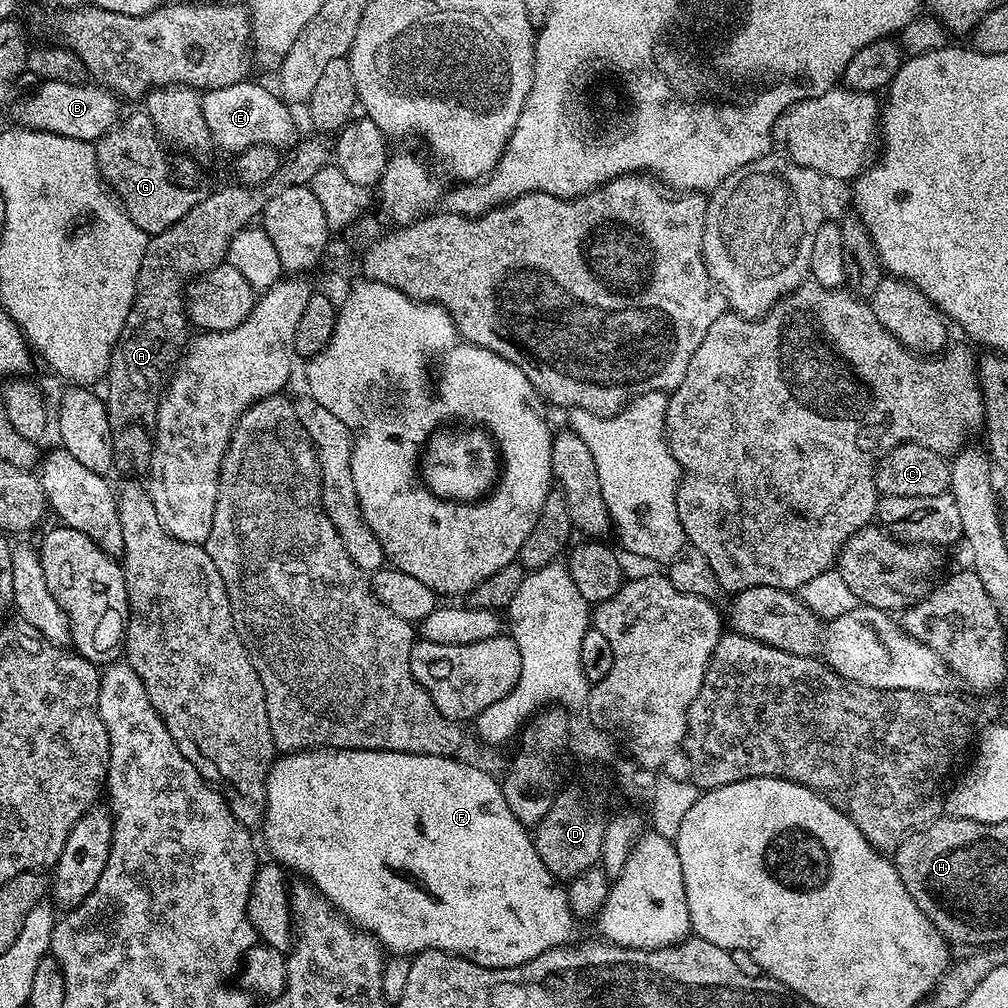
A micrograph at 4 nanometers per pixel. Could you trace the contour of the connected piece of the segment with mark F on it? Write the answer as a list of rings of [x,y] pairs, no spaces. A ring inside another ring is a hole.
[[[310,748],[303,752],[285,752],[272,761],[266,782],[266,810],[264,811],[264,844],[275,863],[285,869],[301,872],[303,879],[317,888],[333,906],[356,927],[369,932],[392,954],[415,954],[427,948],[452,952],[478,966],[513,968],[538,958],[546,950],[559,948],[571,941],[574,917],[568,905],[565,885],[542,866],[536,841],[506,806],[500,780],[484,768],[463,764],[460,758],[427,756],[394,750],[366,750],[365,748]]]

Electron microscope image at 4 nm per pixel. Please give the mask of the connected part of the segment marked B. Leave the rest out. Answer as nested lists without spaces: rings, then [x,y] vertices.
[[[44,80],[40,85],[41,88],[22,97],[17,104],[15,101],[15,123],[21,128],[33,128],[36,132],[53,132],[66,138],[95,142],[117,123],[117,97],[95,82],[70,85],[58,80]]]

